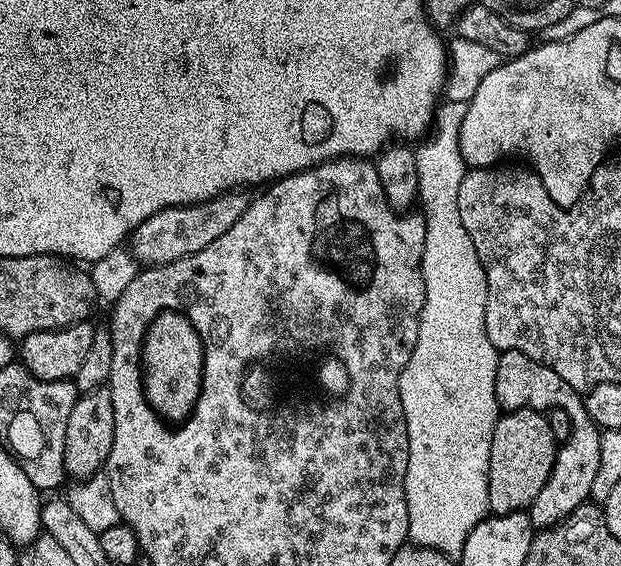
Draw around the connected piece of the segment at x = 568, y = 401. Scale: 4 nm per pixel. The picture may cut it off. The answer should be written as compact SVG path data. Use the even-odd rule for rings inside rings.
M502 351L499 352L499 356L498 369L494 373L494 397L501 412L534 409L547 413L557 407L568 415L570 427L580 427L580 435L583 436L584 431L588 431L592 439L600 436L601 428L588 416L581 392L566 385L566 381L562 381L562 377L554 373L554 369L526 357L526 353L521 351Z

